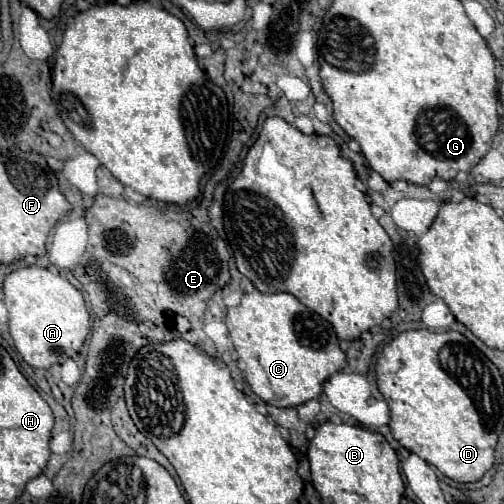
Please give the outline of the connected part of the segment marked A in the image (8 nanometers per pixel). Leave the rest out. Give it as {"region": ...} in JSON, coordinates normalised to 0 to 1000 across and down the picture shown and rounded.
{"region":[[[56,528],[8,552],[8,603],[20,623],[20,667],[48,718],[63,730],[99,730],[143,710],[175,667],[175,615],[163,579],[95,532]]]}

